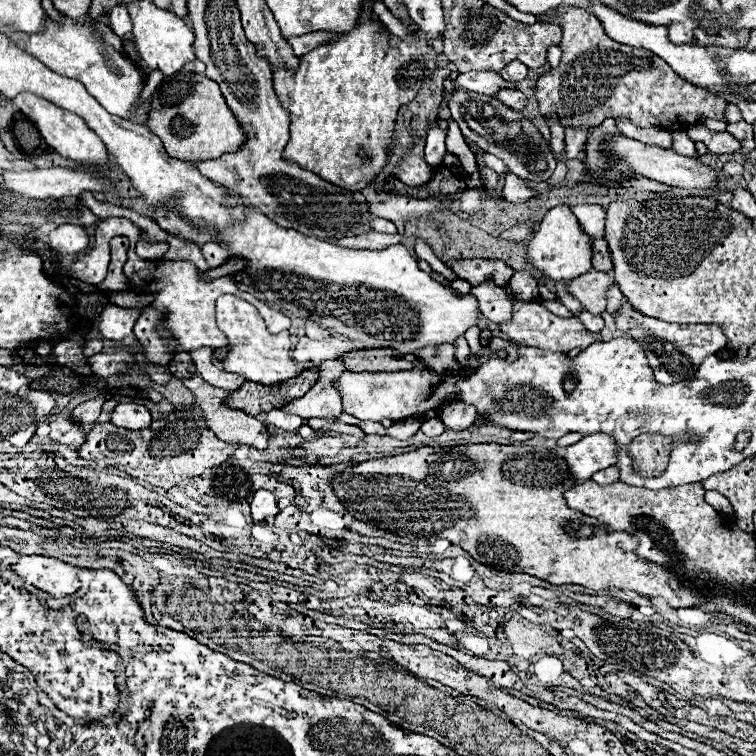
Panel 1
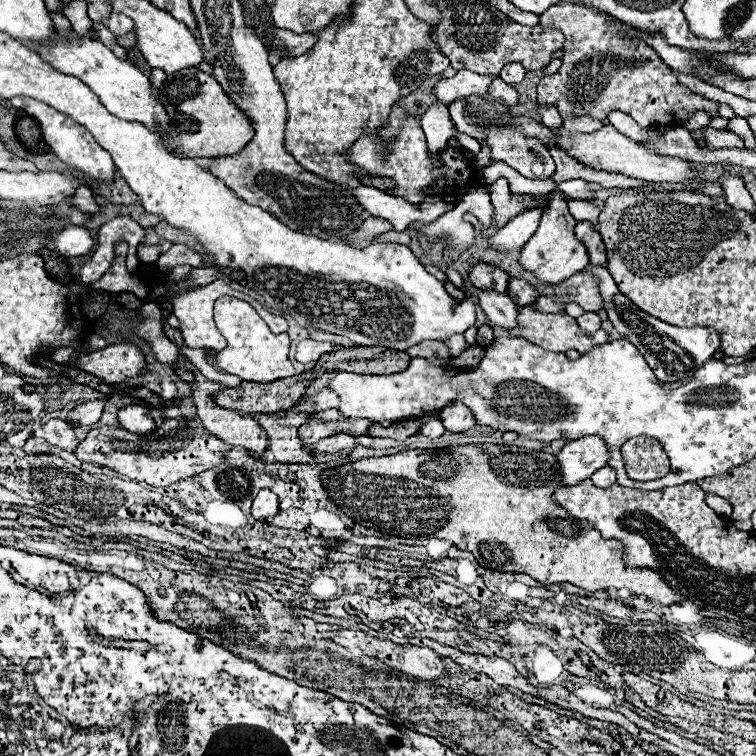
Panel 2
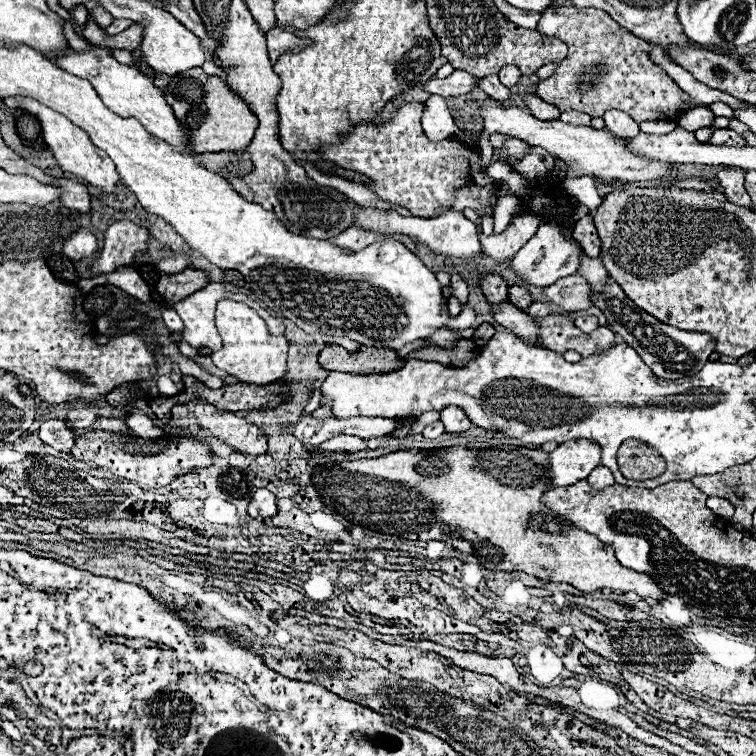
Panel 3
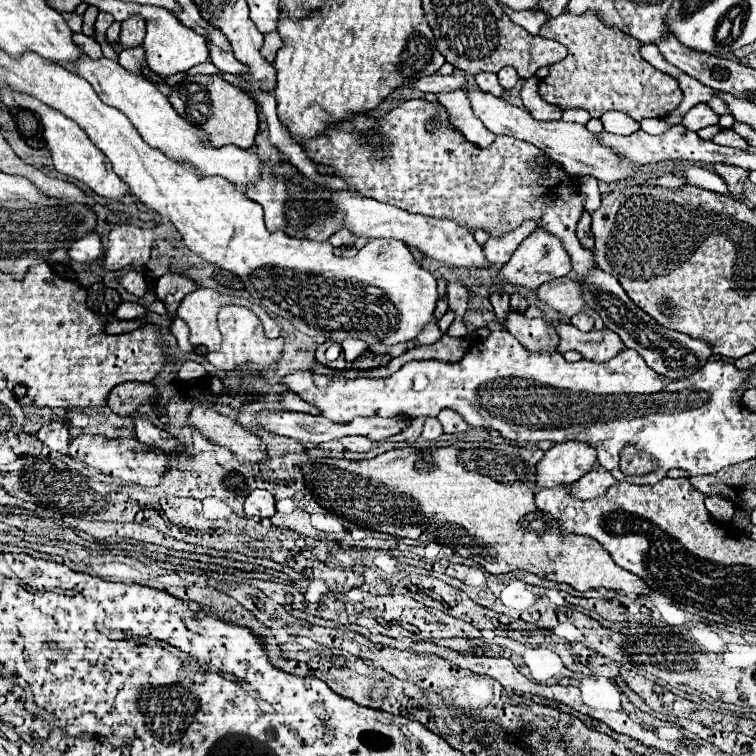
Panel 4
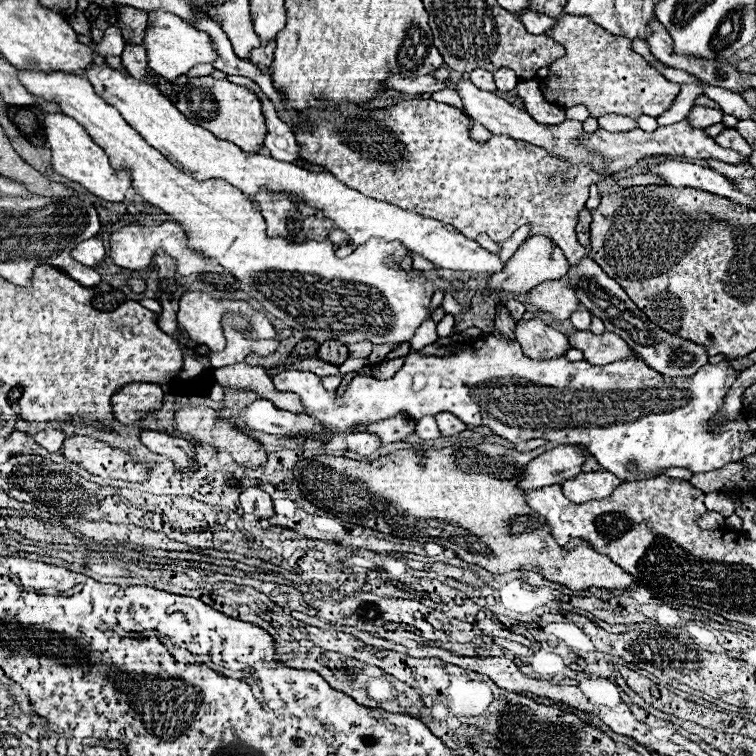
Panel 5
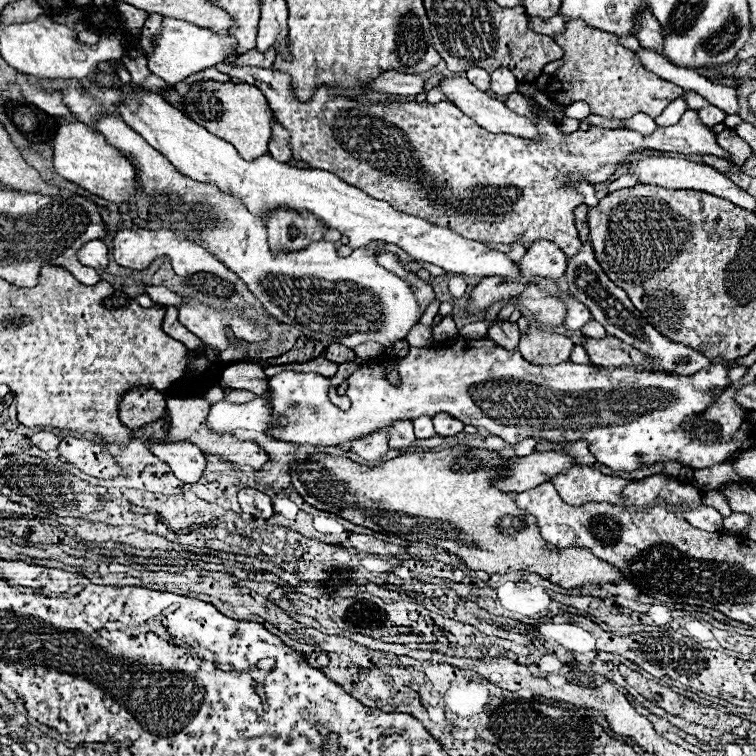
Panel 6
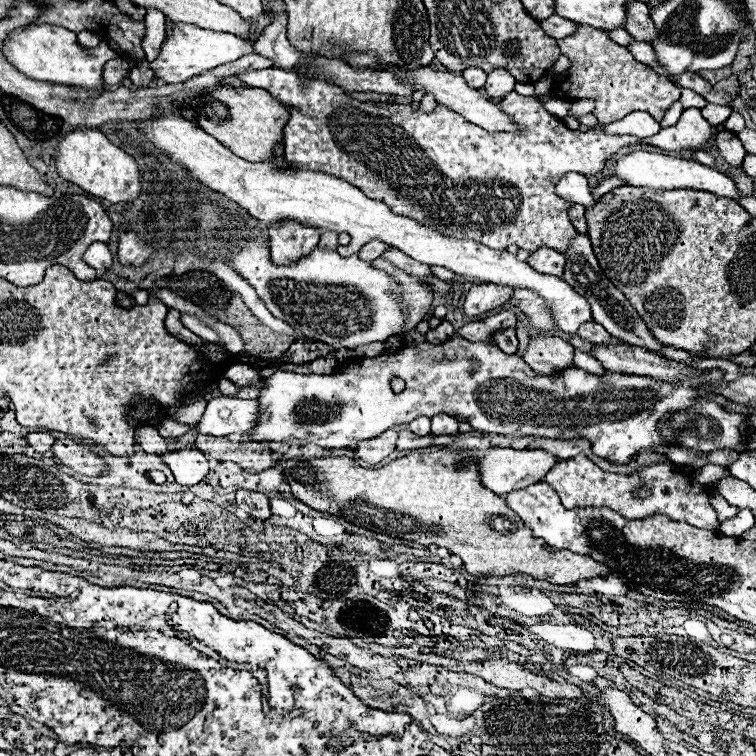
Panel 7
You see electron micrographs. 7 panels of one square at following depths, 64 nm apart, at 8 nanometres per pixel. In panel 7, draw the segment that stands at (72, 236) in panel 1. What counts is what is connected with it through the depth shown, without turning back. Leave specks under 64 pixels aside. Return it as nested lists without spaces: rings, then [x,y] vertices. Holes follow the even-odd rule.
[[[96,242],[96,244],[90,244],[88,250],[84,252],[84,262],[96,270],[108,270],[114,262],[114,256],[106,244]]]

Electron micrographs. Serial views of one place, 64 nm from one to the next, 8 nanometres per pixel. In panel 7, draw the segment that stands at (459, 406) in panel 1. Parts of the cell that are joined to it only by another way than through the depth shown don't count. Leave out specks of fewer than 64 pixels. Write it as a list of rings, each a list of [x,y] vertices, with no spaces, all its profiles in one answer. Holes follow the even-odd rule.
[[[432,416],[432,432],[436,436],[440,434],[456,434],[458,432],[458,420],[454,416]]]

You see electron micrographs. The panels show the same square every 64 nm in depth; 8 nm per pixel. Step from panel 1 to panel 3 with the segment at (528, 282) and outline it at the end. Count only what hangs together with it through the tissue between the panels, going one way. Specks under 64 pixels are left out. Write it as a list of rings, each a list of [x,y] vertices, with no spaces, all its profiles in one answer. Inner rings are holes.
[[[516,284],[510,288],[508,300],[510,300],[510,302],[516,302],[516,308],[520,308],[520,310],[526,310],[526,308],[532,304],[532,298],[530,298],[530,294],[528,294],[524,288],[516,286]]]

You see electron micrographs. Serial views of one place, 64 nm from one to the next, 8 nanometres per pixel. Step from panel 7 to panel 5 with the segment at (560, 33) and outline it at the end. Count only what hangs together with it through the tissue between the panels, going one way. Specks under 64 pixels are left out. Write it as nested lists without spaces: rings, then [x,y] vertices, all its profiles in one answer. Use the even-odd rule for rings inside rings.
[[[528,10],[520,12],[520,18],[522,18],[524,26],[528,28],[528,32],[532,32],[532,34],[544,34],[546,30],[554,28],[554,24],[558,22],[558,18],[548,18],[548,16],[544,16],[544,14],[528,12]]]

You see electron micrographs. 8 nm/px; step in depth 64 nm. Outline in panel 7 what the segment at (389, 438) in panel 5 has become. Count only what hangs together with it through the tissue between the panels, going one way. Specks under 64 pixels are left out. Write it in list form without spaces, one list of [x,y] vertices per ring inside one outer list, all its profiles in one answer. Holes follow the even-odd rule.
[[[398,426],[398,450],[416,450],[416,448],[428,448],[432,446],[432,440],[436,438],[434,434],[428,436],[412,436],[412,432],[408,432],[408,426]]]

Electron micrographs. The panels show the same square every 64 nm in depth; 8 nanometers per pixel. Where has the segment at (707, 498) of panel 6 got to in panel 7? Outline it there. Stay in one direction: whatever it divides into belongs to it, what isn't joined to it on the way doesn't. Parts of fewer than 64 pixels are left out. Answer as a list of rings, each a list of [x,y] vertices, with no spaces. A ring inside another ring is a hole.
[[[714,492],[712,494],[712,500],[710,500],[710,504],[712,504],[712,508],[716,510],[716,516],[718,516],[718,520],[720,522],[724,522],[724,520],[730,520],[730,518],[734,518],[736,514],[738,514],[738,508],[736,506],[730,506],[718,492]]]

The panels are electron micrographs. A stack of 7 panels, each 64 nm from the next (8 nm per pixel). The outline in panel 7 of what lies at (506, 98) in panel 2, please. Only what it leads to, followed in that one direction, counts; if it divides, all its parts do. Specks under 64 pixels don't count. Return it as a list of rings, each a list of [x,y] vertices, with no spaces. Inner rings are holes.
[[[466,68],[466,70],[462,72],[462,78],[464,78],[468,84],[472,84],[472,88],[482,88],[486,76],[488,76],[488,74],[486,74],[484,70],[480,70],[480,68]]]

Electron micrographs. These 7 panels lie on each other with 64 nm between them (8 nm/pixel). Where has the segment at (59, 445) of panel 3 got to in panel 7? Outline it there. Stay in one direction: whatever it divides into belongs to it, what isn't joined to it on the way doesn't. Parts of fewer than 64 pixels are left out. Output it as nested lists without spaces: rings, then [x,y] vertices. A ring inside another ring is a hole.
[[[30,432],[30,434],[26,434],[26,440],[28,440],[28,444],[30,444],[36,452],[40,452],[40,454],[50,452],[52,444],[56,442],[56,440],[54,440],[50,434],[46,434],[46,432]]]

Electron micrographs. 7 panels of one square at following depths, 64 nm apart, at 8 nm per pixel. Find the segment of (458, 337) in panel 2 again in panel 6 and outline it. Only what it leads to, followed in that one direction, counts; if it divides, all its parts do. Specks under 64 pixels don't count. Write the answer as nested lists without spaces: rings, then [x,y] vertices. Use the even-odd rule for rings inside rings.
[[[416,324],[408,336],[406,336],[408,344],[410,346],[428,346],[432,342],[432,328],[428,326],[422,326],[422,324]]]

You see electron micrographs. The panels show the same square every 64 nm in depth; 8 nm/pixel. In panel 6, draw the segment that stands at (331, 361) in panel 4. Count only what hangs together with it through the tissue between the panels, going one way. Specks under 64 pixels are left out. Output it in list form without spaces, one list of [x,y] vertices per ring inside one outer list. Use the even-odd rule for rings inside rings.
[[[330,344],[324,352],[324,358],[338,362],[338,364],[344,364],[344,362],[348,362],[348,348],[344,348],[340,344]]]

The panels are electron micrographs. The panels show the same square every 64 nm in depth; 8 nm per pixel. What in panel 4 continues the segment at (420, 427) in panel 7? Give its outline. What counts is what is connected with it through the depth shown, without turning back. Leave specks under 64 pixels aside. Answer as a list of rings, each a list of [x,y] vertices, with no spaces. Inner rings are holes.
[[[426,418],[424,422],[424,428],[422,428],[422,438],[424,440],[438,440],[442,436],[442,428],[440,428],[440,422],[436,418]]]

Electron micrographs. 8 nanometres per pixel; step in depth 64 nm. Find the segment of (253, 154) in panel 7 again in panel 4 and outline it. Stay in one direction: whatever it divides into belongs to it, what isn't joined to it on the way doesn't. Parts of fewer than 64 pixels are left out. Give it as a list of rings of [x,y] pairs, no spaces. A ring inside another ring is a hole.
[[[188,76],[182,84],[174,86],[170,92],[170,102],[188,120],[190,124],[196,124],[198,128],[204,128],[210,134],[212,146],[220,144],[236,144],[238,148],[250,150],[254,146],[254,138],[260,128],[258,118],[258,104],[252,96],[248,96],[242,88],[228,84],[226,80],[218,76]]]

